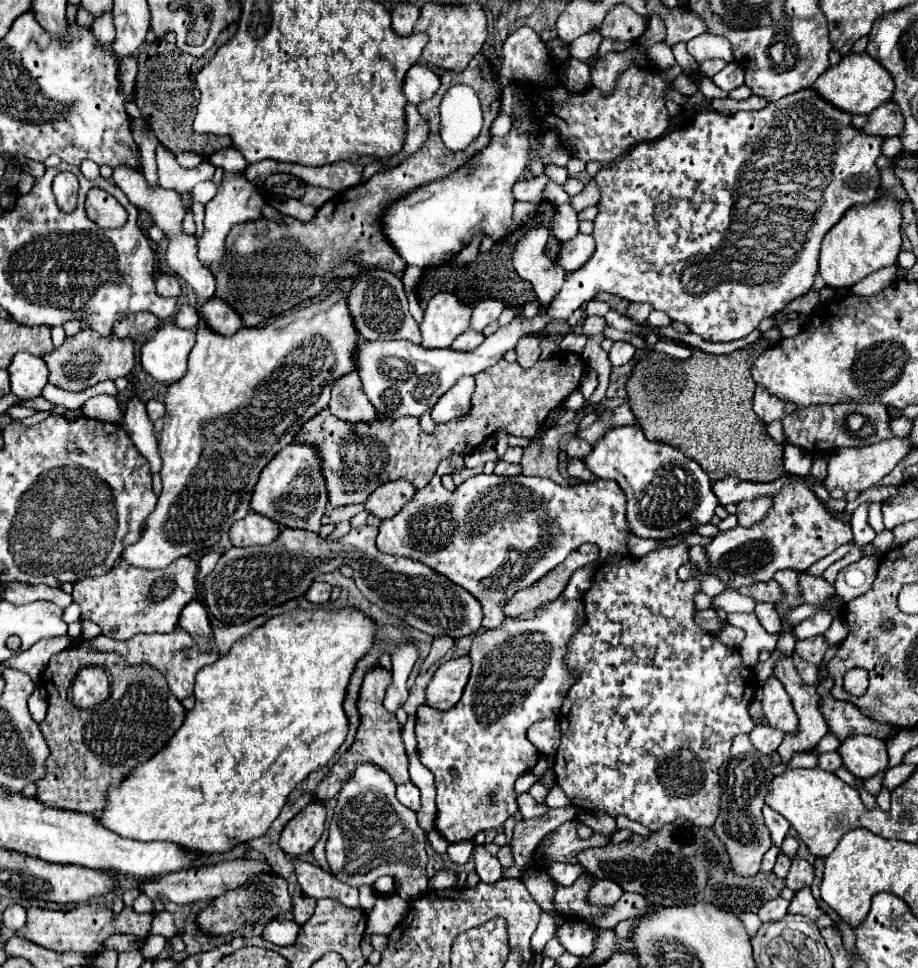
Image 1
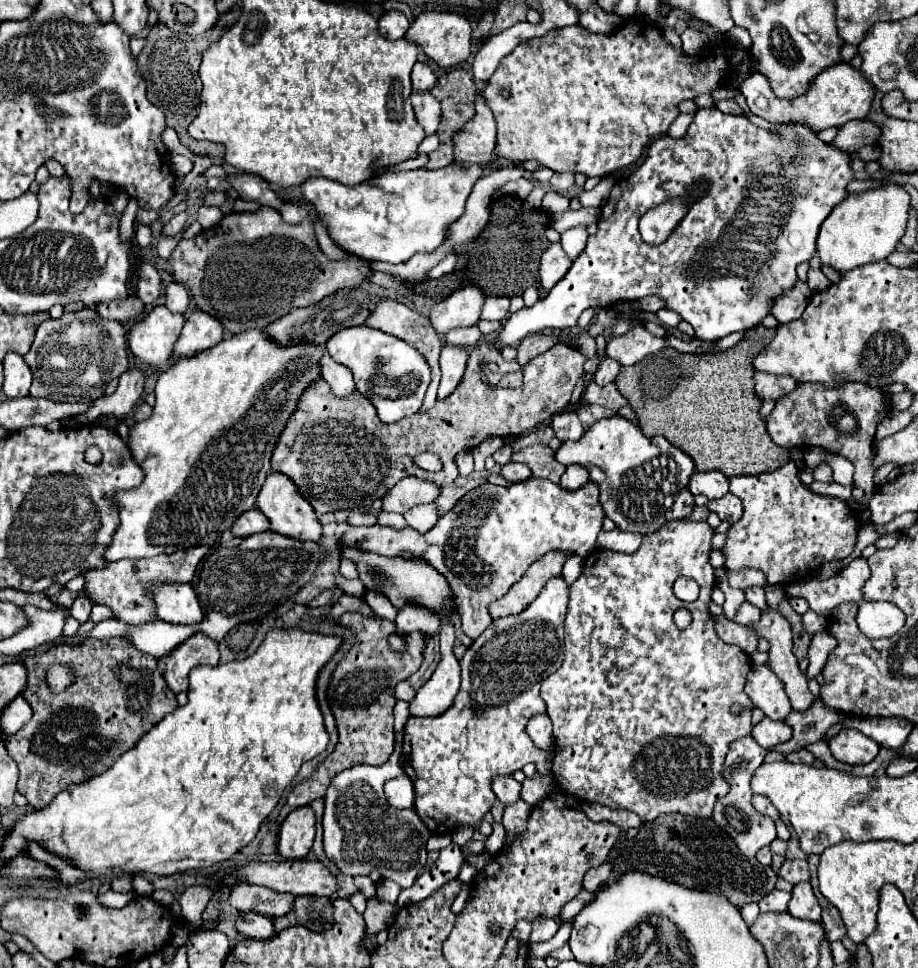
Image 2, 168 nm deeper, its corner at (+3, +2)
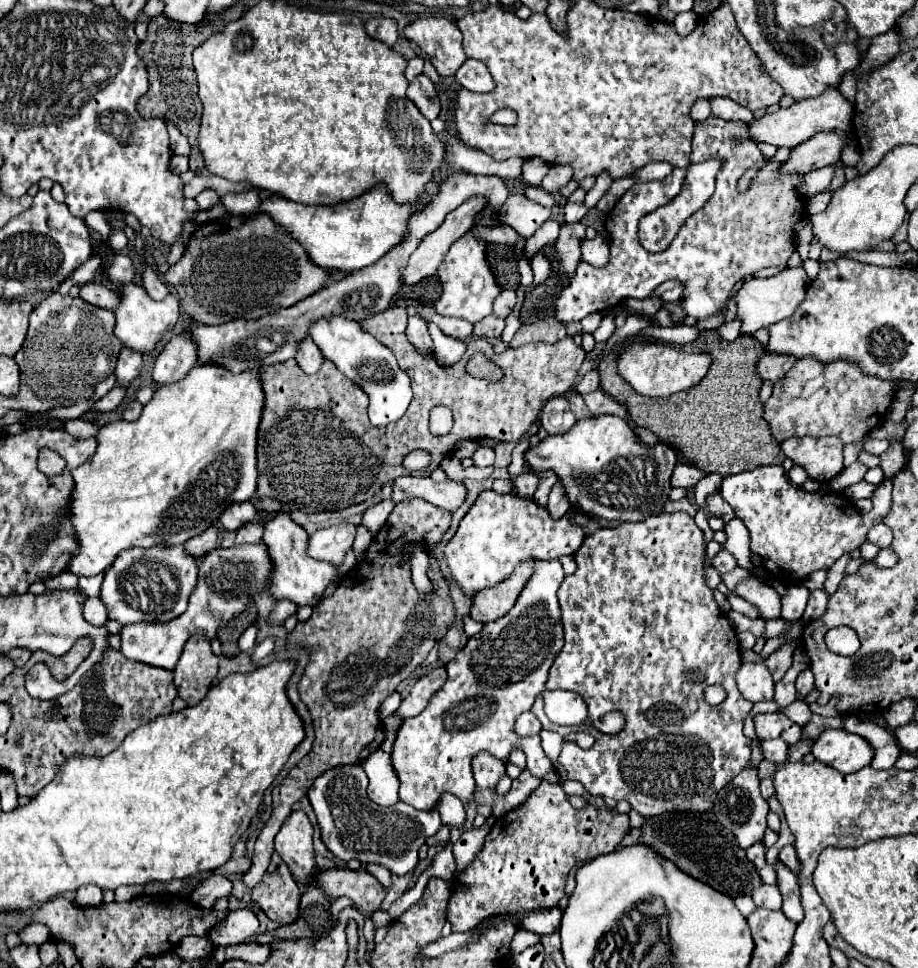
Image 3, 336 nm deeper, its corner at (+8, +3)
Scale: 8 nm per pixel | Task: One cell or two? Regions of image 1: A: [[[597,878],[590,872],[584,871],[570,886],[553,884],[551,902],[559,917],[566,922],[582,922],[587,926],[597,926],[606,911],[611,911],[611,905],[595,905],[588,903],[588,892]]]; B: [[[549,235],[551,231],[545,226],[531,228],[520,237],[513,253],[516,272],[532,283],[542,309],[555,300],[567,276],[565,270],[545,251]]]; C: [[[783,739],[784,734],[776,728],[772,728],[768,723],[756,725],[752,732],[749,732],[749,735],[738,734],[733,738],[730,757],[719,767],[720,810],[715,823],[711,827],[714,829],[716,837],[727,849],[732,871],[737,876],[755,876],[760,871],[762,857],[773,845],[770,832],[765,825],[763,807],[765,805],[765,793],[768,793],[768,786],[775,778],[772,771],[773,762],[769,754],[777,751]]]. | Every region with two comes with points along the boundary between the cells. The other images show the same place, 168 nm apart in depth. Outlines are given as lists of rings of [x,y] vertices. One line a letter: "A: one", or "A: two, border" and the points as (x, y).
A: one
B: one
C: two, border (749, 735), (748, 738), (752, 745), (757, 750), (768, 755)

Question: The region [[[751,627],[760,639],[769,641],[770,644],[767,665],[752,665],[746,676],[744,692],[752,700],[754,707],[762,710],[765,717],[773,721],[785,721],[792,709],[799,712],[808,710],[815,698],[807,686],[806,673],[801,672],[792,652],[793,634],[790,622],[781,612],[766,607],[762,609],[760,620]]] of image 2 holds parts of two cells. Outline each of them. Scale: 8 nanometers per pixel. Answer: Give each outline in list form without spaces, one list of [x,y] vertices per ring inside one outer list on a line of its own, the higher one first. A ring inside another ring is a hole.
[[[766,607],[766,609],[762,609],[760,620],[751,627],[756,631],[760,639],[769,641],[770,650],[768,653],[767,665],[777,674],[781,682],[783,682],[785,693],[791,702],[792,709],[799,712],[808,710],[808,708],[814,704],[815,698],[807,686],[808,680],[806,678],[806,673],[801,672],[795,655],[793,655],[792,652],[793,634],[790,622],[787,621],[787,618],[785,618],[781,612],[773,610],[771,607]]]
[[[752,665],[751,670],[746,676],[744,692],[752,700],[754,707],[759,708],[759,710],[765,713],[765,717],[773,721],[785,721],[785,718],[790,716],[792,706],[785,693],[783,682],[768,665]]]

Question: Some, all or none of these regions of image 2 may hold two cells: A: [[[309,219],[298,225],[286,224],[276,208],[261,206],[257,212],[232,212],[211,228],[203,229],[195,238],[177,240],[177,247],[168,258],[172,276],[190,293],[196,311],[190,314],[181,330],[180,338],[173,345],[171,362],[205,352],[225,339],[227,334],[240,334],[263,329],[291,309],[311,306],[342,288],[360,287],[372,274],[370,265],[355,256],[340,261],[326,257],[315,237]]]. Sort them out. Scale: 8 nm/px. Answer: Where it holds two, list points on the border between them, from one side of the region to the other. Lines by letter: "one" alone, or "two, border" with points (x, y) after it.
A: two, border (197, 309), (201, 309), (214, 317), (222, 325), (225, 333)

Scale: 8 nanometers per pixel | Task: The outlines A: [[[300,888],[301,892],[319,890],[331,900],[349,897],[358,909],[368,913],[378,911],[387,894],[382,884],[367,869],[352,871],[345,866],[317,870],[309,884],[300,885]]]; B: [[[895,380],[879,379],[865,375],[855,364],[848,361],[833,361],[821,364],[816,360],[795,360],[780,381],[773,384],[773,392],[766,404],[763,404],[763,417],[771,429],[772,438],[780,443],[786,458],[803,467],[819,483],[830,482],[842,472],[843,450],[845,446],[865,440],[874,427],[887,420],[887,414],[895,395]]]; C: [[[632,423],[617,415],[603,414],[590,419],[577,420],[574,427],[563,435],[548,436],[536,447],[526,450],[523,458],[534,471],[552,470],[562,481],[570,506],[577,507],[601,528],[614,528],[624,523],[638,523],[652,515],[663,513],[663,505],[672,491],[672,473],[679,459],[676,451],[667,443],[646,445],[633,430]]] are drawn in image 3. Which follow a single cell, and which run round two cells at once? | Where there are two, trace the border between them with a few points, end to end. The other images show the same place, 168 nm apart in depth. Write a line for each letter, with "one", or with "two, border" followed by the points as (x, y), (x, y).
A: one
B: two, border (780, 444), (790, 437), (799, 435), (814, 437), (831, 435), (836, 436), (845, 445)
C: one

